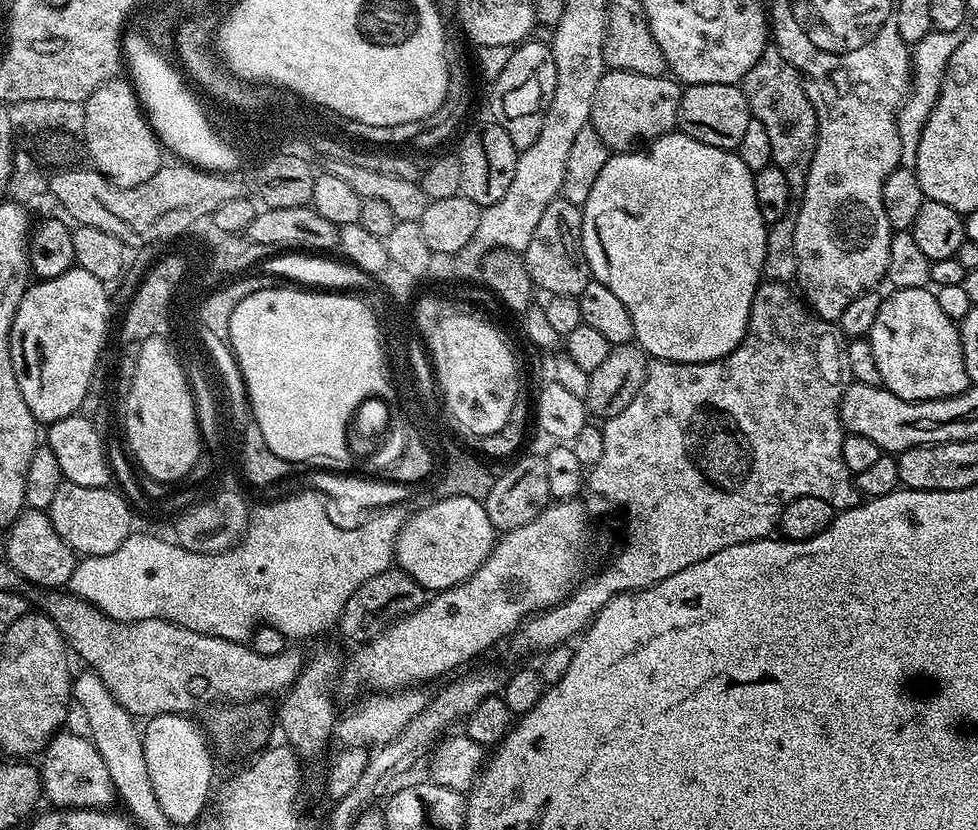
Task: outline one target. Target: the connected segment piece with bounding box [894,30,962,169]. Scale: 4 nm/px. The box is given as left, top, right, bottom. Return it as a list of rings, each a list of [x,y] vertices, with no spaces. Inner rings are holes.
[[[933,31],[922,38],[911,49],[912,58],[912,83],[908,89],[908,95],[904,97],[899,112],[894,117],[894,127],[898,130],[900,139],[900,163],[903,167],[915,169],[916,155],[918,154],[918,142],[922,138],[922,130],[930,118],[930,114],[936,105],[936,99],[940,96],[940,87],[944,80],[938,80],[938,76],[932,78],[932,74],[941,74],[942,64],[948,64],[959,46],[962,36],[960,32]]]

